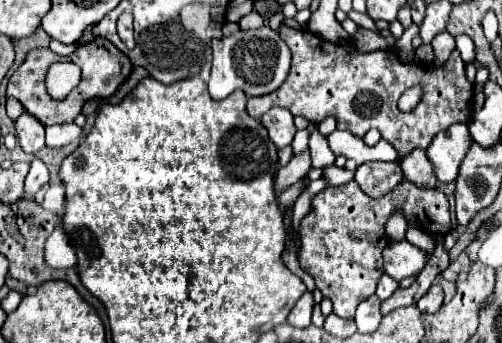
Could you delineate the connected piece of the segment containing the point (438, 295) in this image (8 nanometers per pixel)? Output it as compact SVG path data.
M435 284L435 286L431 286L431 290L417 302L417 308L419 308L423 314L427 314L427 312L437 312L437 310L441 308L441 304L443 304L443 290L441 290L439 284Z

